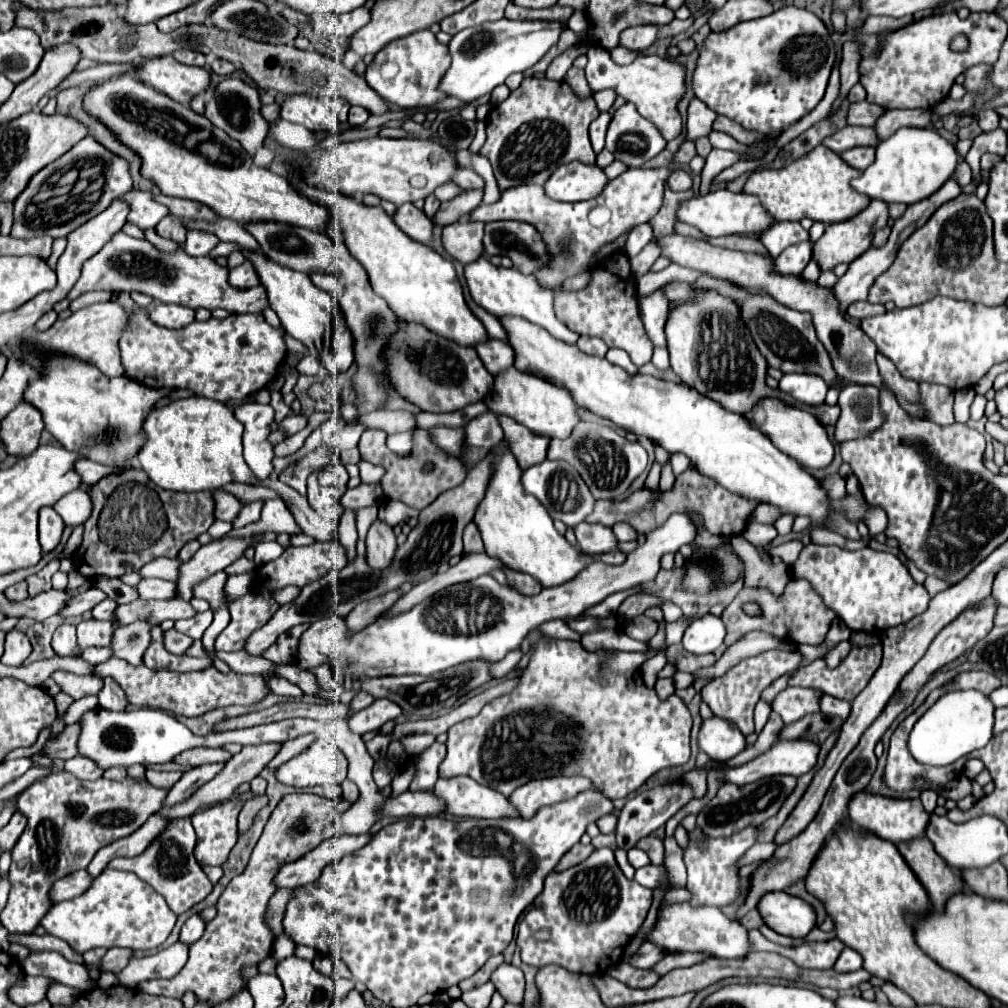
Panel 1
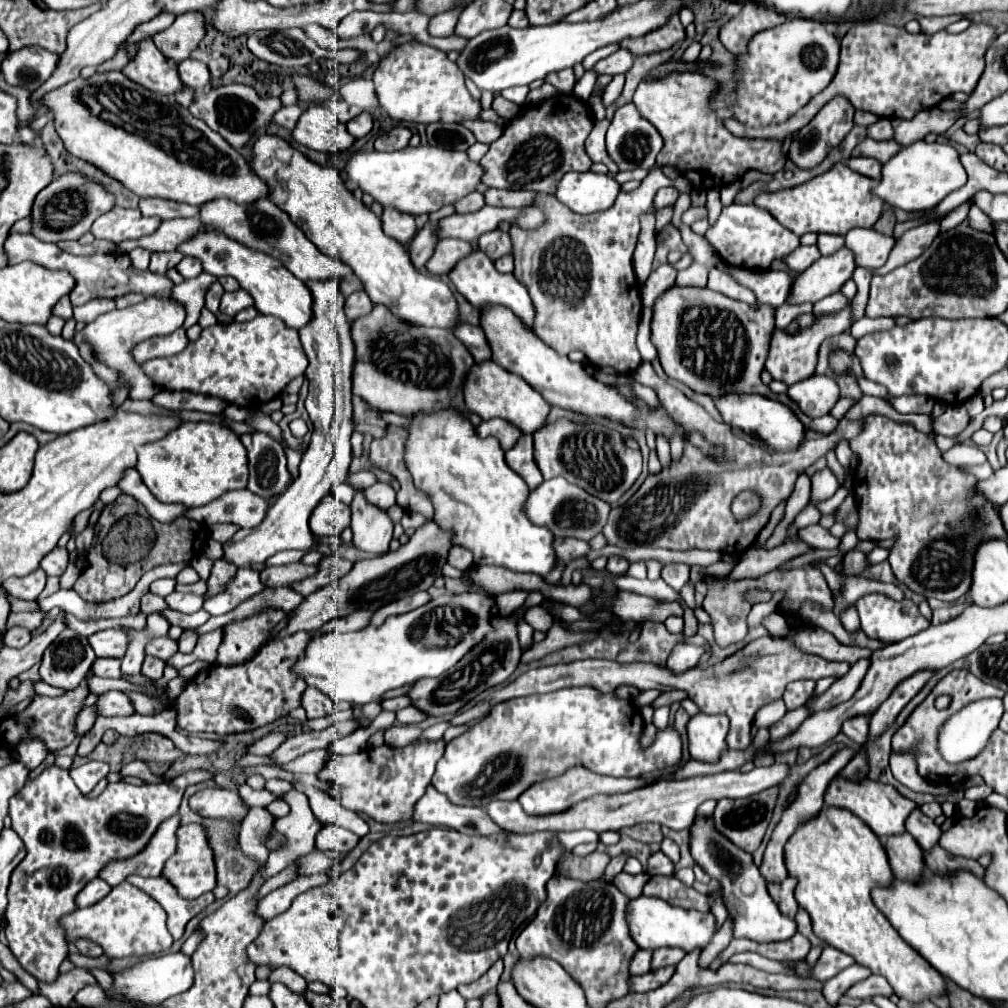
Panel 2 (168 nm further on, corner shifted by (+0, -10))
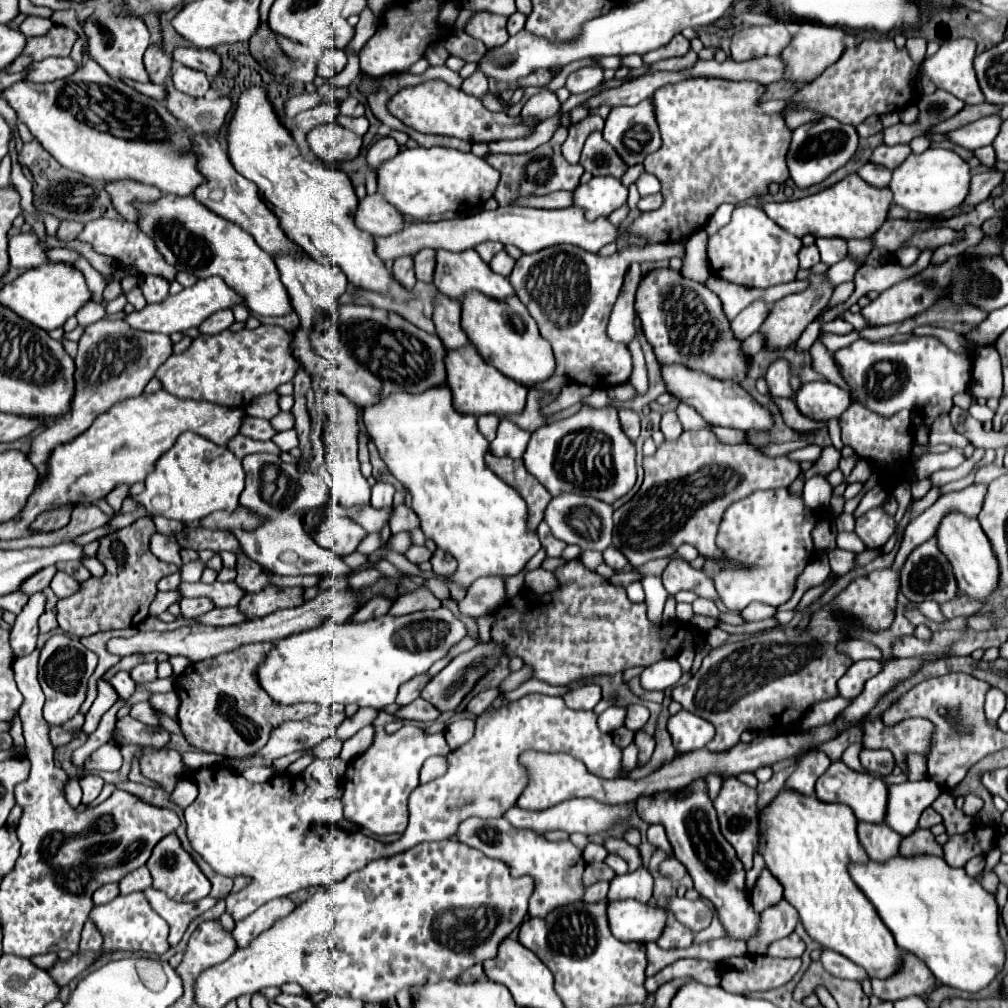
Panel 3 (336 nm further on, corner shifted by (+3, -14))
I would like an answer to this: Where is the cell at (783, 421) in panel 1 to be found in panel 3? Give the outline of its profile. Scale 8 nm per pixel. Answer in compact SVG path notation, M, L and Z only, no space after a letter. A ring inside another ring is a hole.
M662 366L662 378L670 394L678 396L682 402L692 406L712 426L726 426L744 432L770 432L774 426L772 412L766 406L758 404L742 386L736 386L736 382L720 382L716 378L708 378L706 374L696 374L696 370L682 370L682 366Z

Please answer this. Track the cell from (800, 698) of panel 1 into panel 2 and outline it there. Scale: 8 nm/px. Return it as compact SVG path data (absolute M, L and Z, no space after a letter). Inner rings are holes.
M859 660L859 662L855 662L845 676L837 678L825 694L817 696L817 698L811 702L811 712L825 710L825 708L837 706L837 704L841 704L841 702L847 702L847 700L857 692L857 688L859 688L863 676L867 674L867 668L869 668L869 660Z

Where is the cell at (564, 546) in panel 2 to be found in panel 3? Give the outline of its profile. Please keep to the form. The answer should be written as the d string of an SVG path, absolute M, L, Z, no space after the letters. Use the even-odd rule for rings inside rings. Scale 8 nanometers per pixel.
M544 522L538 526L538 538L540 538L542 548L546 550L548 558L560 558L562 556L564 548L566 548L566 542L560 542L558 538L554 538Z

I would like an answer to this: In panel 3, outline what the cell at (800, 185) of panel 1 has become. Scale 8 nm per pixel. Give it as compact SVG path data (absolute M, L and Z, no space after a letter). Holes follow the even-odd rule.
M850 174L844 180L836 182L834 186L820 190L818 194L800 198L800 200L788 200L788 202L772 202L764 204L762 210L784 230L790 234L802 238L806 234L812 234L816 238L870 238L886 220L888 216L888 188L876 188L864 182L858 174Z

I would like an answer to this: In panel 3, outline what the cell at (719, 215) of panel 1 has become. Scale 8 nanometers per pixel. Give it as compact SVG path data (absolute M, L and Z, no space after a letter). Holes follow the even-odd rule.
M736 206L730 224L708 238L708 260L716 276L746 288L768 288L782 282L792 282L798 272L798 250L802 240L784 232L772 222L762 208Z

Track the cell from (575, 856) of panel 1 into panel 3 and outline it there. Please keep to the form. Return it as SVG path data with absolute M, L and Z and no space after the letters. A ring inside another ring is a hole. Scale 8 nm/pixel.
M590 862L590 864L586 864L582 882L584 882L584 888L588 888L588 886L592 886L594 882L600 882L600 880L612 880L614 876L616 876L614 870L612 870L606 862Z

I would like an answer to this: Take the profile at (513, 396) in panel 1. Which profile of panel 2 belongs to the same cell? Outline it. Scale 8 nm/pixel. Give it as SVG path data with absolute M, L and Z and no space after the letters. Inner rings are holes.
M493 360L475 362L475 366L471 366L471 374L467 374L467 382L463 384L463 396L467 412L479 414L483 420L503 418L515 424L525 434L533 434L535 430L539 430L549 414L549 404L543 400L541 394L537 394L537 390L533 390L521 376L503 370Z

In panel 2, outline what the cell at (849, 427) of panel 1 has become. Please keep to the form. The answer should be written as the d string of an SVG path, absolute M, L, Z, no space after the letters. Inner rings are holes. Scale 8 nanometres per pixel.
M643 362L639 370L633 374L633 378L639 384L651 386L659 394L663 406L667 408L671 418L675 418L675 422L687 426L687 430L699 430L699 434L703 434L707 442L723 446L723 450L727 450L727 458L707 458L707 454L695 450L691 442L685 442L681 460L677 462L671 460L671 464L663 468L659 474L647 476L641 488L631 496L635 500L611 510L603 534L607 538L607 544L619 548L649 546L651 542L651 548L667 548L667 550L699 548L699 550L717 550L725 554L745 552L757 540L773 508L781 500L789 498L797 476L805 472L805 468L813 466L819 458L823 458L829 450L835 450L841 438L851 440L863 430L863 420L847 422L843 418L833 434L821 436L817 440L805 440L803 446L799 446L799 450L767 452L767 448L763 448L761 444L751 444L735 436L731 432L731 426L713 420L697 402L689 400L683 392L663 382L651 368L651 362ZM741 490L755 490L763 498L759 514L747 518L745 522L737 522L731 514L731 502Z

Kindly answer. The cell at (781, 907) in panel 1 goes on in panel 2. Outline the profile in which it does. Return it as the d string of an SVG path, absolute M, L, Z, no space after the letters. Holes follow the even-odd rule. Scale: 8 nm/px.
M697 816L691 824L689 836L689 852L695 864L699 864L703 872L711 880L717 880L721 886L723 904L733 920L733 938L747 938L753 942L779 942L789 940L797 932L797 924L779 912L769 892L765 890L765 878L755 866L753 856L745 850L739 850L729 838L723 838L723 834L717 834L711 816Z

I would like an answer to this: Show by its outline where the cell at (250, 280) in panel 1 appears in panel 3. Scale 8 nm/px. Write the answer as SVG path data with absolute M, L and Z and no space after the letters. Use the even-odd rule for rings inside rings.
M220 310L200 324L200 332L202 334L216 334L216 332L222 332L222 330L230 328L232 322L234 322L232 310Z

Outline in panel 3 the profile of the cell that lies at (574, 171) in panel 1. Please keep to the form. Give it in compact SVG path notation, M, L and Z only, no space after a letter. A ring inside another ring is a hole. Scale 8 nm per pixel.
M594 176L590 182L578 184L578 188L572 192L574 206L582 208L588 220L610 216L610 212L620 208L626 198L628 188L612 176Z

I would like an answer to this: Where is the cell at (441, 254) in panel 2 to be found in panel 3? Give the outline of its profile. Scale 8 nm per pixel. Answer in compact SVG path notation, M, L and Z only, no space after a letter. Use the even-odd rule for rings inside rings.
M424 248L418 254L414 254L416 262L416 278L422 282L432 282L434 268L436 268L436 250Z

